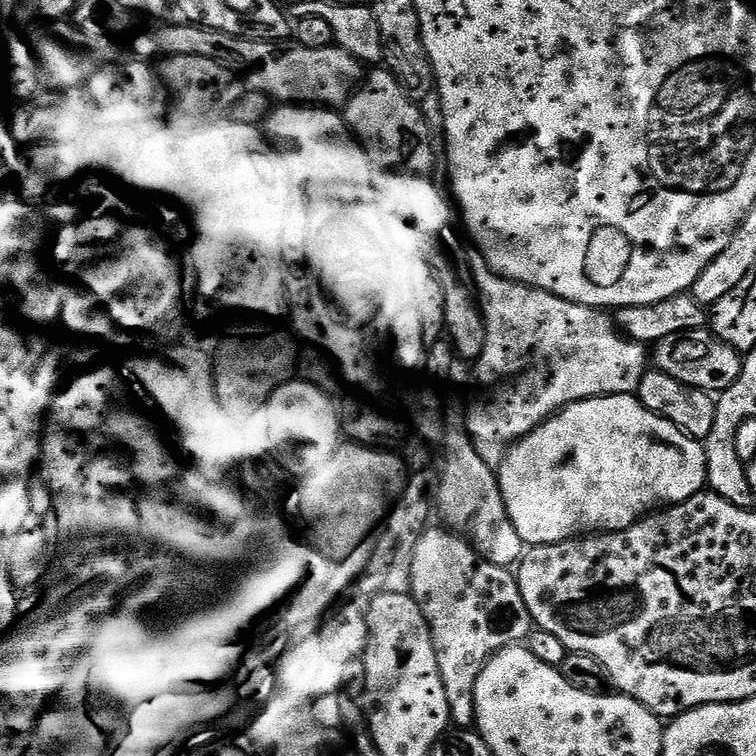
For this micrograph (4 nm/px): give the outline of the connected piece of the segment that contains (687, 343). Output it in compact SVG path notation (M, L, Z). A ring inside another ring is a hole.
M702 327L658 341L654 346L654 364L659 371L678 378L686 386L722 394L730 386L734 386L744 362L741 353L719 340L707 327Z

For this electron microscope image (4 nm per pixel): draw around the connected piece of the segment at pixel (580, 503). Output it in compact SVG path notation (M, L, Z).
M635 395L626 396L595 396L589 400L579 400L577 404L569 404L560 409L556 415L551 416L545 424L539 424L529 436L524 436L516 441L508 450L503 464L498 468L498 479L502 498L506 502L506 510L514 522L514 528L524 539L525 545L539 546L542 544L561 544L564 540L583 538L589 534L603 534L606 532L621 532L632 524L636 524L645 516L663 510L673 504L686 502L690 497L705 491L708 482L706 470L706 454L704 445L693 436L687 436L678 426L674 426L666 418L646 410L644 403Z

